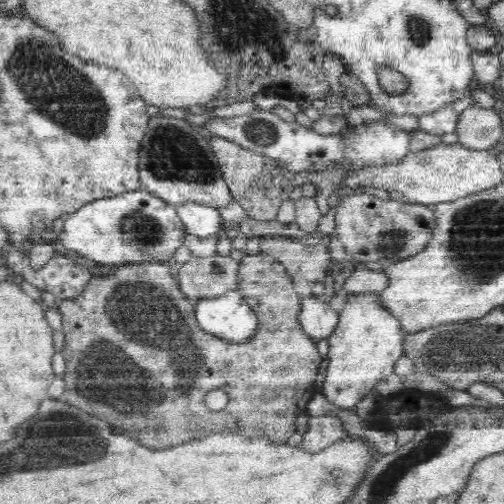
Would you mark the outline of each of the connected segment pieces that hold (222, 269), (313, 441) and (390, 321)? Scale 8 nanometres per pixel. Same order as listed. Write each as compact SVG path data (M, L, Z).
M216 253L214 256L191 257L178 273L178 290L194 305L201 299L218 299L230 291L240 290L240 262Z
M337 416L310 417L300 448L304 448L306 452L320 452L334 442L340 442L344 436L345 428Z
M365 292L360 294L349 294L344 308L339 312L339 326L328 336L329 351L327 358L326 377L322 384L322 394L328 402L341 409L353 409L364 396L368 396L380 380L384 380L388 374L392 374L394 364L403 355L402 329L399 322L384 307L378 304L377 292Z

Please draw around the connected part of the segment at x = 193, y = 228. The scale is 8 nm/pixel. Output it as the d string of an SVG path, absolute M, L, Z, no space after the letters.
M187 202L175 205L175 209L186 227L187 234L208 238L221 233L226 226L217 208L210 208L197 202Z

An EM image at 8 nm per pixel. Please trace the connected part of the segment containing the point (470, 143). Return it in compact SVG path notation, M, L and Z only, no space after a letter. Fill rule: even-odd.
M479 106L466 108L455 130L458 143L470 150L488 150L502 142L502 121L496 111Z

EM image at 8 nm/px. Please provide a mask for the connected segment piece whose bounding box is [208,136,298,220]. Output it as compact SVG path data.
M209 136L210 148L219 162L219 169L230 188L230 195L246 214L256 220L276 220L276 214L284 200L288 200L291 192L298 188L295 173L282 168L275 160L260 156L255 152L238 146L234 141L222 137Z

